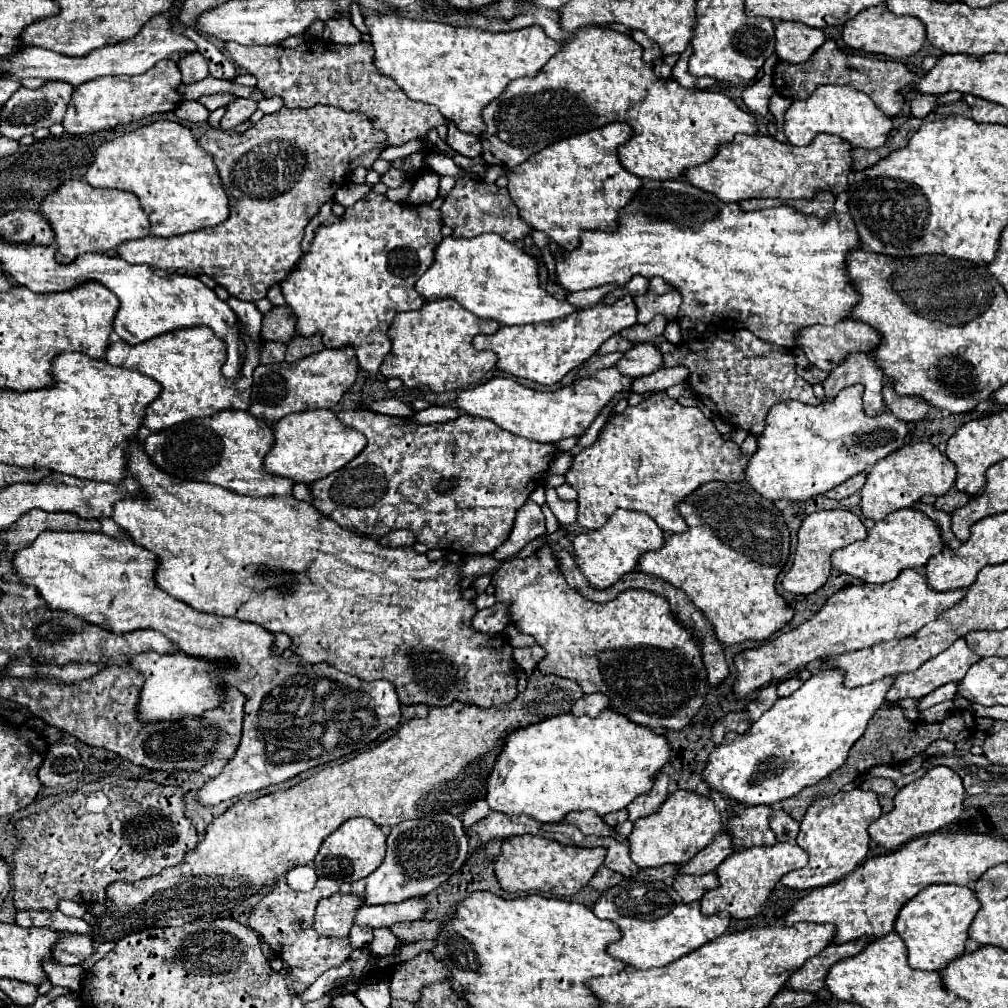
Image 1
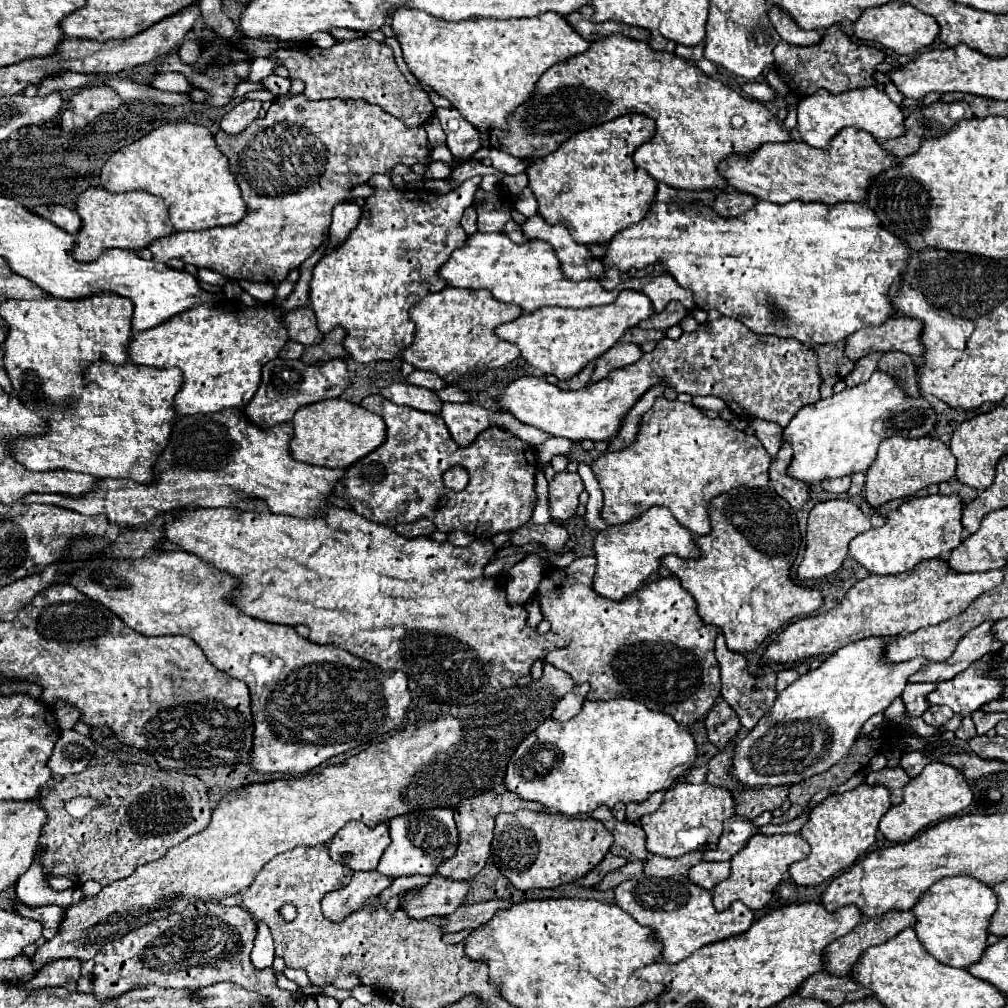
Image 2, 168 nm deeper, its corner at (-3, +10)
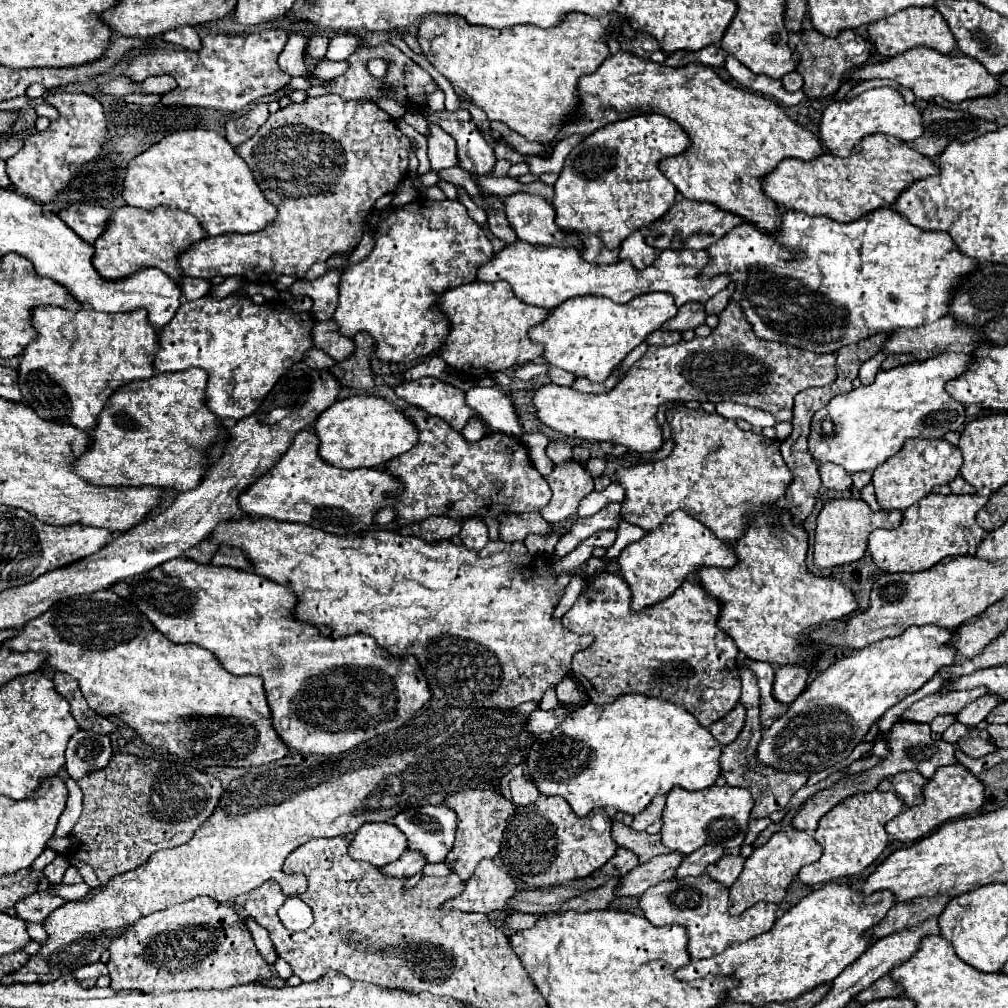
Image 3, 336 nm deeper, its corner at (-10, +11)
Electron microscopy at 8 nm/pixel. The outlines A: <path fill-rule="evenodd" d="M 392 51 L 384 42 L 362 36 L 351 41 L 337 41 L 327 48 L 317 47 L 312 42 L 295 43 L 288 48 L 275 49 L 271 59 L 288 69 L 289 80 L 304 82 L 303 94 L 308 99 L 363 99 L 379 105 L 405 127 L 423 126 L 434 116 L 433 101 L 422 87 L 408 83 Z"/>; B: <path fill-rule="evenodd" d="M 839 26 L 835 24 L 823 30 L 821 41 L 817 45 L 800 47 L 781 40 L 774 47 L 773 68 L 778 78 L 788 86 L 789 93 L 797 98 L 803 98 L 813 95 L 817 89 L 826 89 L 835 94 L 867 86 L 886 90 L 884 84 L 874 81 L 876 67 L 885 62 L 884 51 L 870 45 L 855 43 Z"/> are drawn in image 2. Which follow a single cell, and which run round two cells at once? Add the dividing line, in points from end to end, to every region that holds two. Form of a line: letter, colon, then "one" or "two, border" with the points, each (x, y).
A: one
B: one

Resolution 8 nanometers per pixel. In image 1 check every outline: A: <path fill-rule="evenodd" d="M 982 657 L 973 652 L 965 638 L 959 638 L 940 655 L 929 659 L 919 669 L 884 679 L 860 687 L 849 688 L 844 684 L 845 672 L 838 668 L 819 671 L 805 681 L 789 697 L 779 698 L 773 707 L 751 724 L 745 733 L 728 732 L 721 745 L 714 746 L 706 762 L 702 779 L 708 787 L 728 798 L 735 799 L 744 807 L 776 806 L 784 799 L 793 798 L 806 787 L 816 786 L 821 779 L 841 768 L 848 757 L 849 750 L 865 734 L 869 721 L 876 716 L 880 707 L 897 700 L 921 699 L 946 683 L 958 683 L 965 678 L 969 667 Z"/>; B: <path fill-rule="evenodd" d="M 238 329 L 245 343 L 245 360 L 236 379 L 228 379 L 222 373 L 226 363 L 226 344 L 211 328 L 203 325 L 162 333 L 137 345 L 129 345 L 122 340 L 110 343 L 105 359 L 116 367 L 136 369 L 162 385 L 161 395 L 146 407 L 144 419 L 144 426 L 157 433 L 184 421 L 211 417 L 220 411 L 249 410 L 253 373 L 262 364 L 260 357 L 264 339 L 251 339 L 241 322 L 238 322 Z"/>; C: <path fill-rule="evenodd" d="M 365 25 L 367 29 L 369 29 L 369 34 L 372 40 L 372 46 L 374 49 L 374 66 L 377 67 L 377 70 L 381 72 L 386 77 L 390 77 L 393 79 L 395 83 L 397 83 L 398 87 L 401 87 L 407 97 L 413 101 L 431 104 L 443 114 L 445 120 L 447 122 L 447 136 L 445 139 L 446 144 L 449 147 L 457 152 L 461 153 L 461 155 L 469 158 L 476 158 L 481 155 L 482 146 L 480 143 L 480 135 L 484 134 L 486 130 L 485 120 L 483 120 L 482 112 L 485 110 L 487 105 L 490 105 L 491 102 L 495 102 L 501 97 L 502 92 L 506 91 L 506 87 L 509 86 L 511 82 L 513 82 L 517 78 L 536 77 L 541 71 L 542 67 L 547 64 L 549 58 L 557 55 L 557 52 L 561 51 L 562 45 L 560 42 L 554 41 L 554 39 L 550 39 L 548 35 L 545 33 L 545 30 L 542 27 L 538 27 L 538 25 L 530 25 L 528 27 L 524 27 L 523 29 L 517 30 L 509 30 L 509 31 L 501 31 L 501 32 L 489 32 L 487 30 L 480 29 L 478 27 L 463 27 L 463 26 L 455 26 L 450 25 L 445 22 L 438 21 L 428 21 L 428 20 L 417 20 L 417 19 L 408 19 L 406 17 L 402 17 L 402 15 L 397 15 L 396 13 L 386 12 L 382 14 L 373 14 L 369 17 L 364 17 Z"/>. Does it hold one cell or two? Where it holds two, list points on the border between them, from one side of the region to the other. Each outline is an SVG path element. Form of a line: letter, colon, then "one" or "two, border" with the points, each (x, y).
A: two, border (894, 676), (891, 686), (885, 693), (885, 699), (888, 703)
B: one
C: two, border (447, 122), (450, 121), (461, 130), (474, 134), (479, 138)

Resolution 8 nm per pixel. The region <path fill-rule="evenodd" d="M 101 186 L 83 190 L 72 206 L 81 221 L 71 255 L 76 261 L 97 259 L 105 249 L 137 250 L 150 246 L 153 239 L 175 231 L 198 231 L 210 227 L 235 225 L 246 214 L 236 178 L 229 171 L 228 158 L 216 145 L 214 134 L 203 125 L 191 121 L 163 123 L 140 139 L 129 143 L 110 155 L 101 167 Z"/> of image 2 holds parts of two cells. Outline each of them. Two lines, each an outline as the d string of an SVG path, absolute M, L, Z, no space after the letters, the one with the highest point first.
M188 120L163 123L148 134L140 136L140 139L116 150L105 160L99 179L101 187L111 193L145 191L162 198L175 231L198 231L235 225L246 214L240 187L229 171L228 158L216 145L214 134L207 127Z
M92 186L78 194L72 208L80 218L81 227L76 233L71 255L80 262L97 259L105 249L147 248L153 239L175 232L163 199L145 191L111 193L104 187Z

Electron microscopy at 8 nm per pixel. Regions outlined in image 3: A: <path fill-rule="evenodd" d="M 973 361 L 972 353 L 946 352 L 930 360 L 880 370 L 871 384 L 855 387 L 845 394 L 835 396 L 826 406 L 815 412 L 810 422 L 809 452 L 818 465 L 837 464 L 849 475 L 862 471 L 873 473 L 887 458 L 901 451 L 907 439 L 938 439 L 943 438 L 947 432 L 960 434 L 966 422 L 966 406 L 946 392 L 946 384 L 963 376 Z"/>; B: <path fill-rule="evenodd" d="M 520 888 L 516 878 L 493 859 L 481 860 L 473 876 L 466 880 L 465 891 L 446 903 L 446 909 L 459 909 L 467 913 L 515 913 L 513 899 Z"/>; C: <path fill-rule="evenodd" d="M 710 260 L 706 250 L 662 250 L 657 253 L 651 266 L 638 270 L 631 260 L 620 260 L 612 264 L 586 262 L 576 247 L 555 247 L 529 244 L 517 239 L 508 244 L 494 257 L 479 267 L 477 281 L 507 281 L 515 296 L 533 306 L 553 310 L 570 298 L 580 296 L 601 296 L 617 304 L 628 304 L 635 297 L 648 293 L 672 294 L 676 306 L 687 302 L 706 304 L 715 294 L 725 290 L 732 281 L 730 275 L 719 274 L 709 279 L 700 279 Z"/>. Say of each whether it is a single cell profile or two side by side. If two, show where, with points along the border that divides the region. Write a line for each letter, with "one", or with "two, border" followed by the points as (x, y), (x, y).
A: one
B: one
C: one

